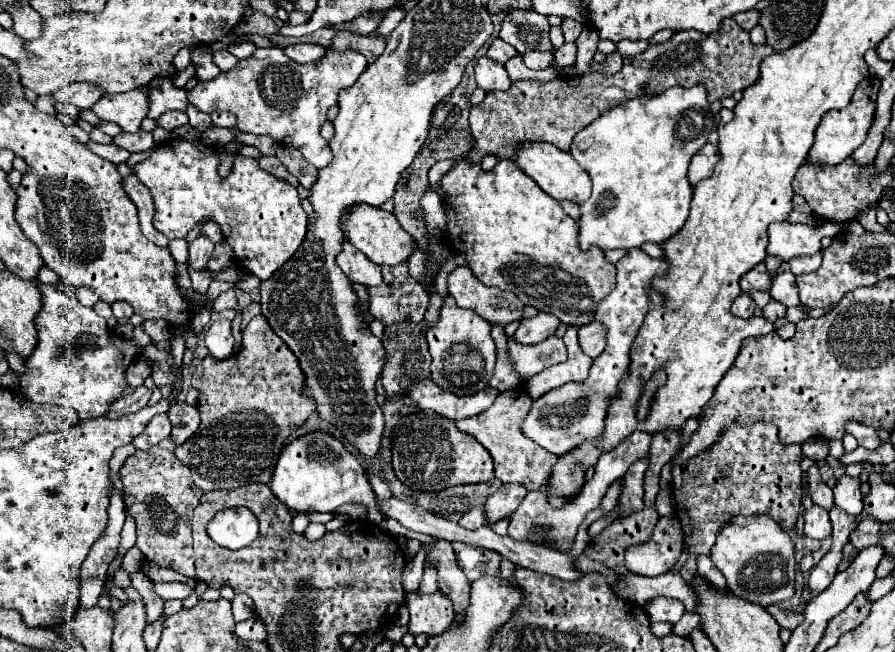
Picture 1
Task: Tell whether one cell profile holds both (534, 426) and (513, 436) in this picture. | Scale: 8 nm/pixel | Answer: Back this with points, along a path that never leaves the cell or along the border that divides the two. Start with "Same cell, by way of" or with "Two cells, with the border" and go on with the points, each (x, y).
Two cells, with the border (532, 401), (531, 409), (522, 425), (523, 432), (533, 442), (540, 444), (545, 450), (559, 457)

